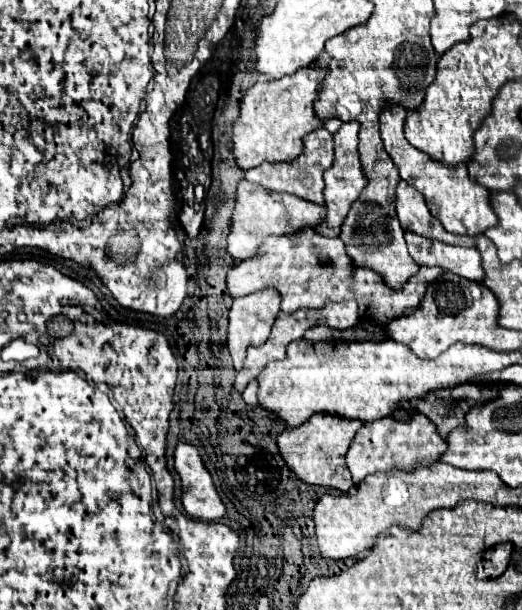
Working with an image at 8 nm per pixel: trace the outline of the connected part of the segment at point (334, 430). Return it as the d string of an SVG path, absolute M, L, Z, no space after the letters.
M315 414L307 422L303 422L299 428L287 428L277 438L279 452L287 466L307 484L317 486L329 486L337 490L351 490L355 486L351 472L345 464L345 454L357 434L357 430L363 426L361 420L345 420L341 416L333 414Z

